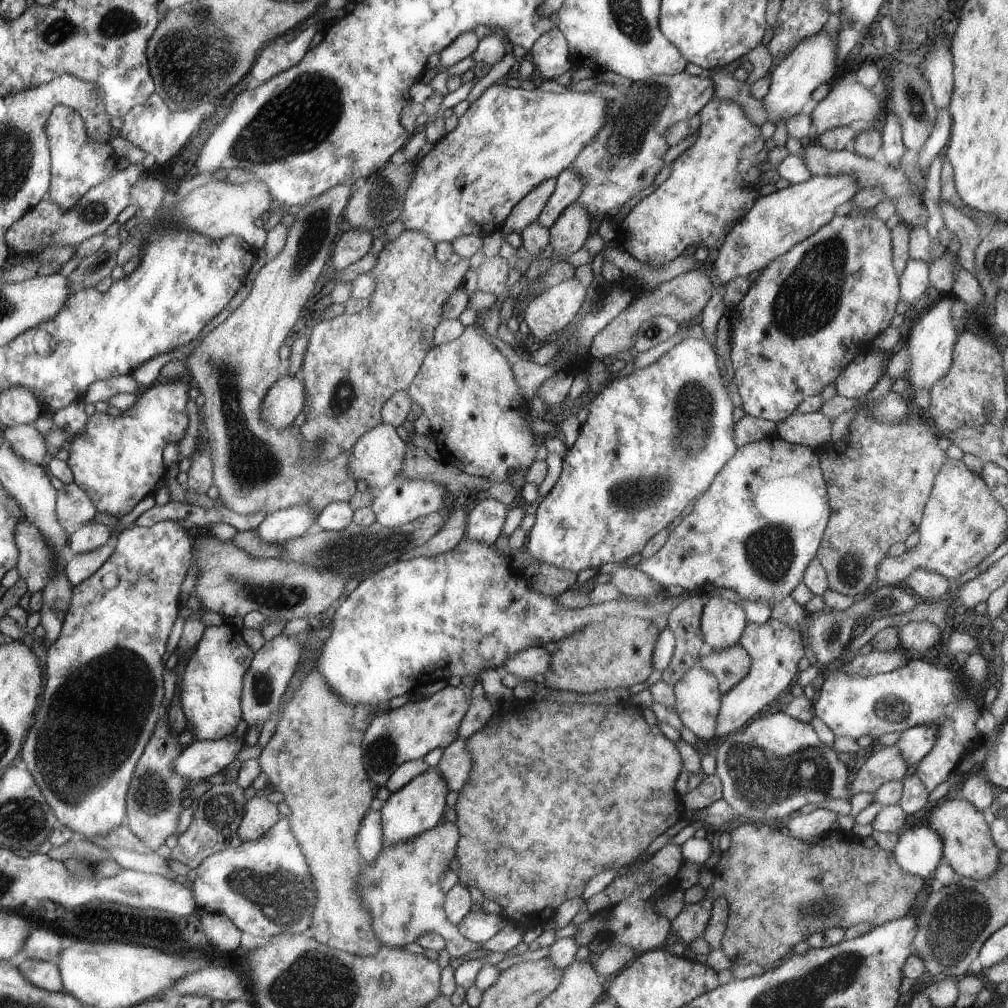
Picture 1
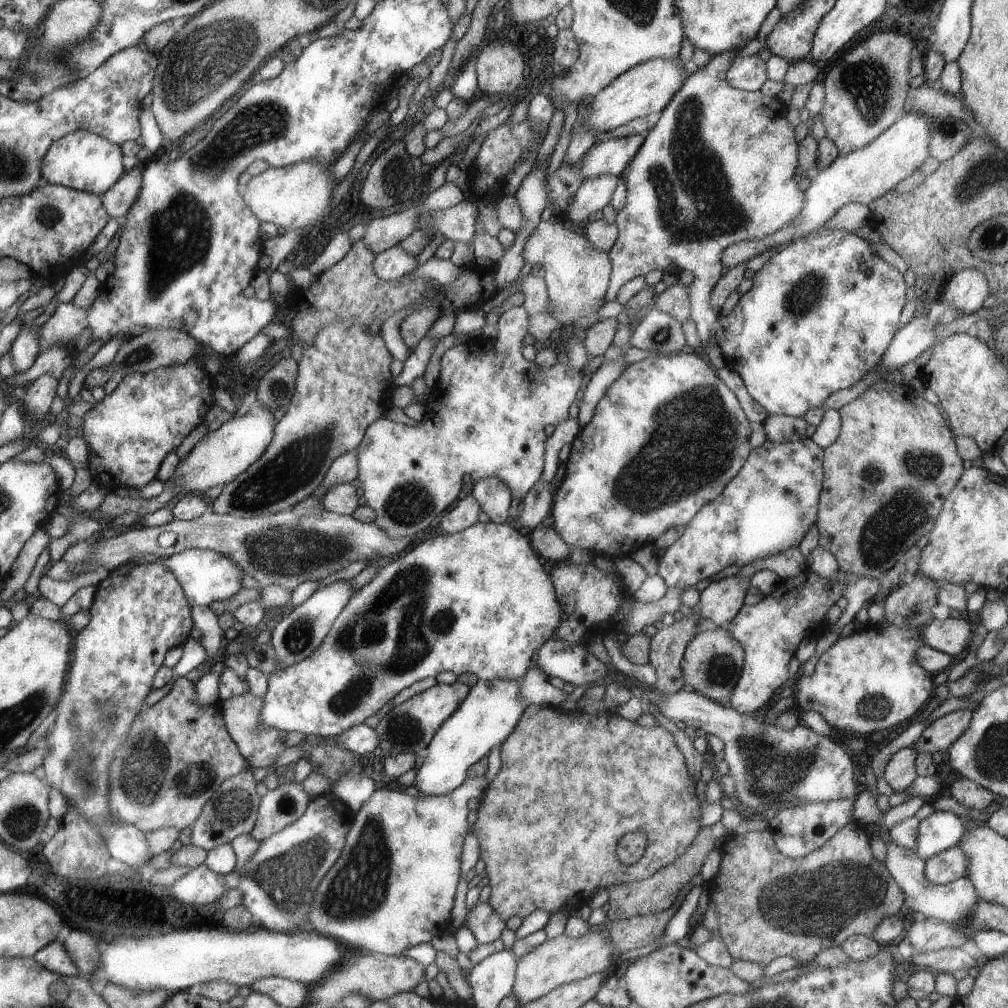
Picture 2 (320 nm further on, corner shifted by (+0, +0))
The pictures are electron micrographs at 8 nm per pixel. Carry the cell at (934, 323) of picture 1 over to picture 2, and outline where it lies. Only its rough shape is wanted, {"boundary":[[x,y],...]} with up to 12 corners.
{"boundary":[[975,268],[950,273],[944,282],[947,307],[959,316],[982,308],[991,294],[987,276]]}

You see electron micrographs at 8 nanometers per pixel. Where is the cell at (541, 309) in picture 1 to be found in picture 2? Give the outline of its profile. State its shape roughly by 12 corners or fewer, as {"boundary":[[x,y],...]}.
{"boundary":[[529,314],[444,352],[418,425],[359,444],[375,523],[414,540],[468,474],[513,498],[567,421],[585,329],[543,369]]}

